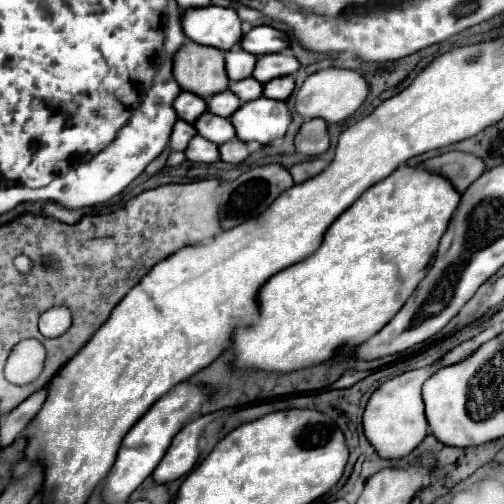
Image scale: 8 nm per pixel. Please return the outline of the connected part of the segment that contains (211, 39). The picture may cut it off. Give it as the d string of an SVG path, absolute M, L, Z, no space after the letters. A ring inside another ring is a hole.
M216 5L198 11L184 11L182 29L194 43L228 51L242 39L242 21L234 9Z

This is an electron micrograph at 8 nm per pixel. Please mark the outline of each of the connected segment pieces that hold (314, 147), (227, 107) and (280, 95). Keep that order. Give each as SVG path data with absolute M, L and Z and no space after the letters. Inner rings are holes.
M322 119L306 121L296 135L296 151L304 157L320 157L328 149L326 123Z
M222 91L220 95L214 95L212 99L208 99L208 111L218 117L230 117L240 105L242 105L240 99L236 99L232 91Z
M280 77L280 79L274 79L272 83L264 85L264 97L268 97L268 99L286 101L292 91L294 91L294 77Z

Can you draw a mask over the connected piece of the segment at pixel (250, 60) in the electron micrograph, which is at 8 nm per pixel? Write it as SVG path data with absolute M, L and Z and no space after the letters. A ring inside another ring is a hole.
M232 49L226 53L226 71L230 81L248 79L256 67L256 57L244 49Z

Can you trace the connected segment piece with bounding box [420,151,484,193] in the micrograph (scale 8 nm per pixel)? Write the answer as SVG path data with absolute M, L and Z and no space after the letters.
M448 151L444 155L438 155L436 159L424 161L420 167L424 167L426 171L434 171L446 177L448 181L452 181L458 193L462 193L470 183L474 183L484 173L484 163L480 163L480 159L458 151L456 153Z

